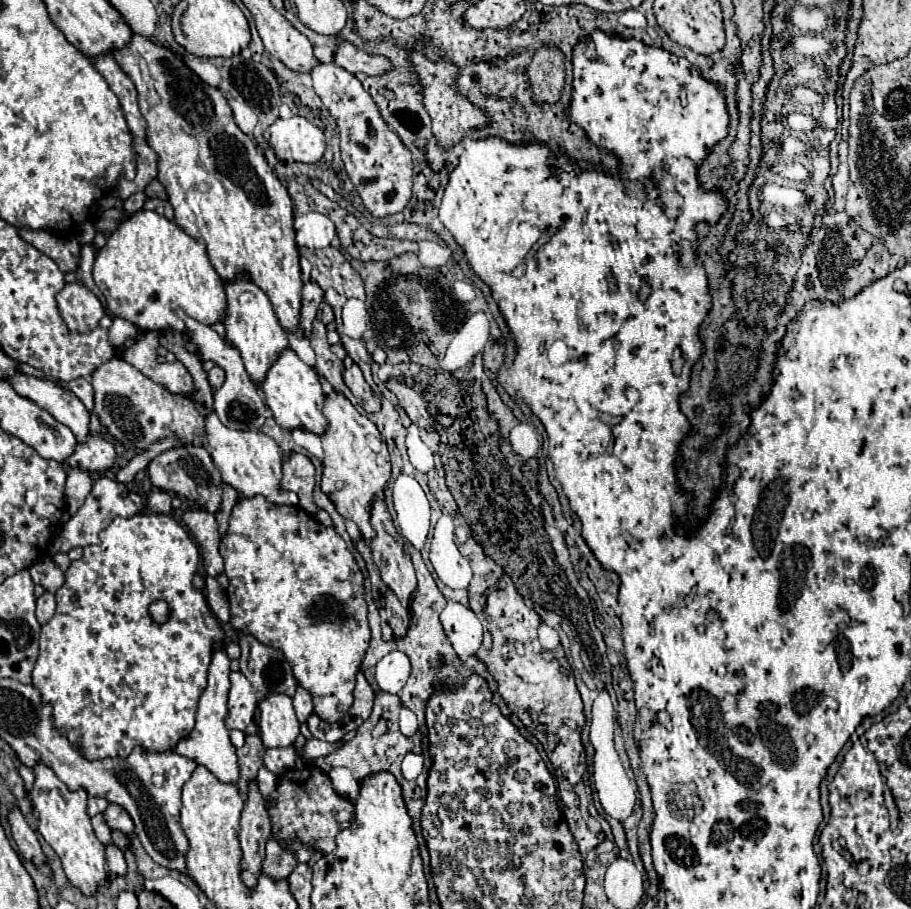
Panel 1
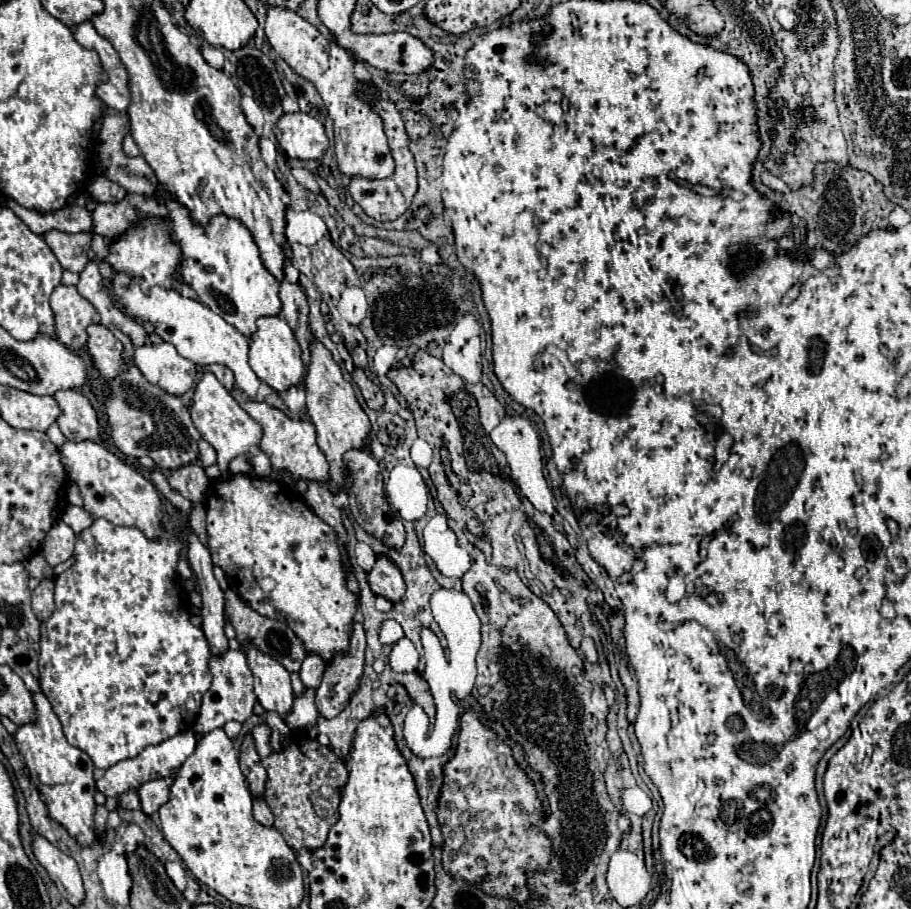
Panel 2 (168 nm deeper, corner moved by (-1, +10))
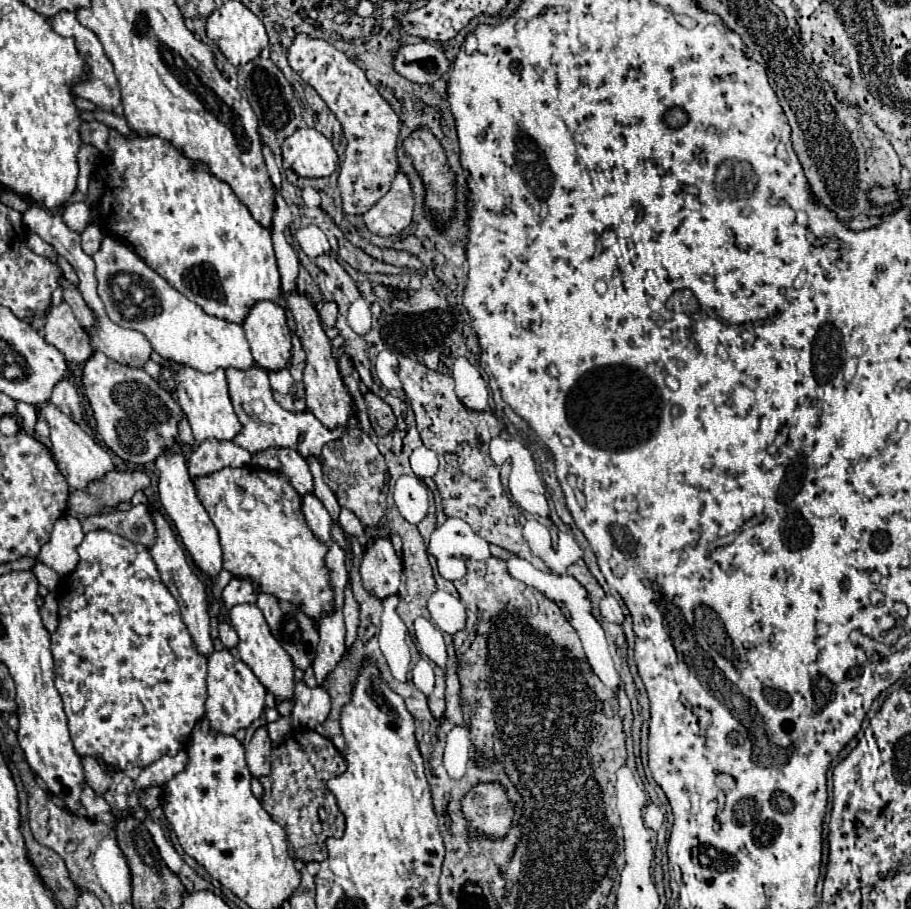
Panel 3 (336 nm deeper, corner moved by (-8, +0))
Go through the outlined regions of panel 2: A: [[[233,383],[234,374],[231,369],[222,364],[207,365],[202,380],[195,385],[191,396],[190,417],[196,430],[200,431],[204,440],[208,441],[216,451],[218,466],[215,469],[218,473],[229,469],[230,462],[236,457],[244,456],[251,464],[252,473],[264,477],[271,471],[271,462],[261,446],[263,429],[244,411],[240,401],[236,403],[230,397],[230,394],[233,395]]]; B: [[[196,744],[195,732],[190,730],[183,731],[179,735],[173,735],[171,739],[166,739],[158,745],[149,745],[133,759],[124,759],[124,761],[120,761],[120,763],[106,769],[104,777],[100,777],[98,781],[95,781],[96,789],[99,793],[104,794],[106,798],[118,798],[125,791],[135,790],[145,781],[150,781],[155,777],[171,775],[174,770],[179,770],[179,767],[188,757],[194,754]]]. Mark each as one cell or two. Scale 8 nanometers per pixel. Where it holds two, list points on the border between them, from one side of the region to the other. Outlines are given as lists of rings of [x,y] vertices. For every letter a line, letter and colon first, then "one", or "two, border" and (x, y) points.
A: two, border (206, 369), (218, 380), (231, 391)
B: one

